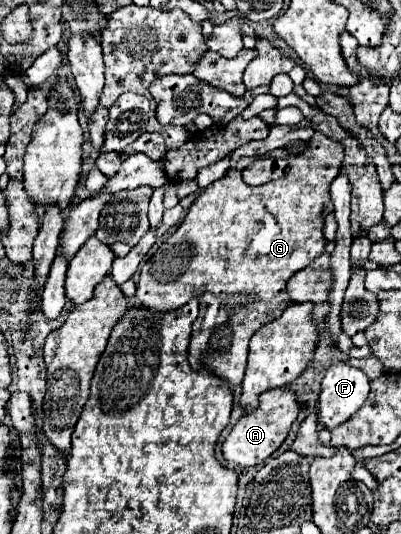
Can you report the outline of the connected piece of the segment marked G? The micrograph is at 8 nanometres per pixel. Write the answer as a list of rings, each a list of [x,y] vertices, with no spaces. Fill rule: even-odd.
[[[316,133],[308,141],[308,147],[298,155],[290,155],[286,149],[276,149],[270,151],[268,157],[286,157],[294,161],[288,175],[260,187],[250,187],[242,181],[242,169],[250,165],[250,159],[240,159],[224,179],[208,185],[198,195],[182,225],[144,263],[144,271],[140,271],[140,283],[134,295],[136,305],[144,305],[152,311],[174,311],[196,295],[200,299],[200,315],[192,323],[192,341],[188,351],[190,365],[192,369],[210,369],[218,377],[226,379],[230,387],[238,387],[244,379],[248,341],[254,331],[280,317],[282,311],[290,305],[290,297],[286,293],[288,279],[320,257],[326,247],[322,227],[324,217],[332,211],[328,189],[332,179],[342,169],[344,149],[338,141]],[[210,305],[218,305],[218,311],[212,323],[204,323]]]

